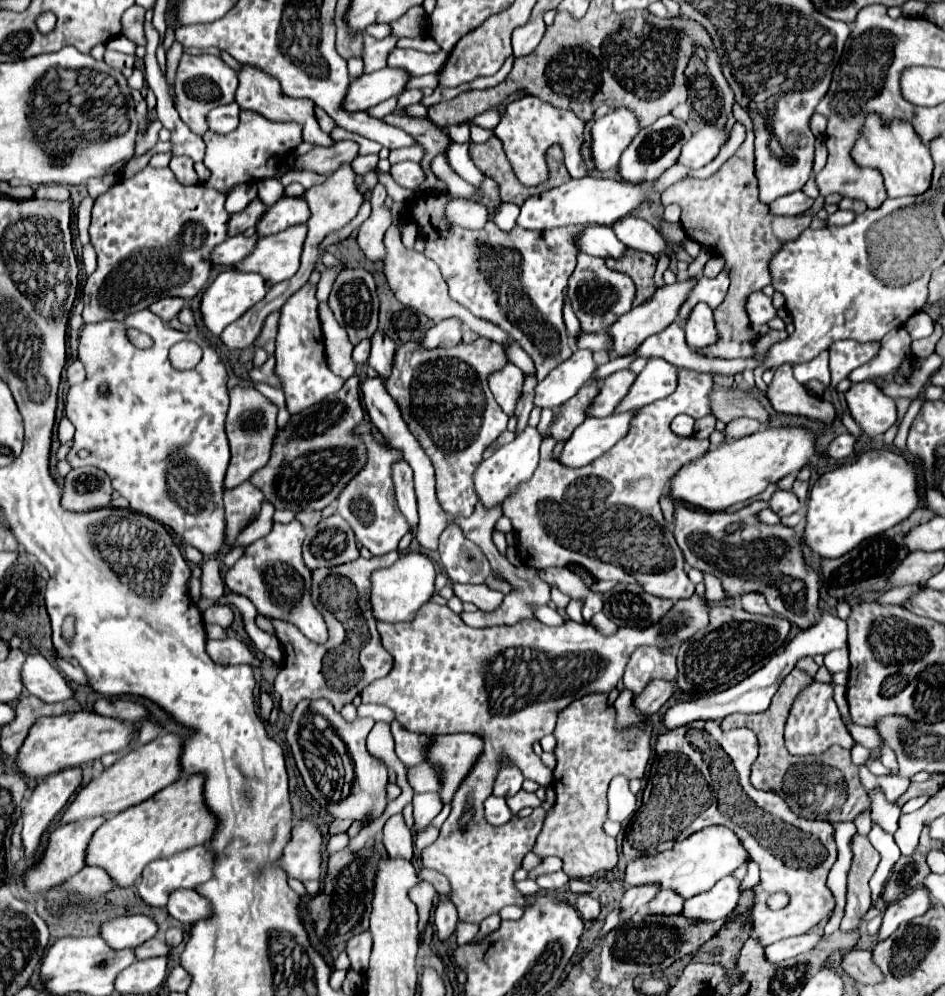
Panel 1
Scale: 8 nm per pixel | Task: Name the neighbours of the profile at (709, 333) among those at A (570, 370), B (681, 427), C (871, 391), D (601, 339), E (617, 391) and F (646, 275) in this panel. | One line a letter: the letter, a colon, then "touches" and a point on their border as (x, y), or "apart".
A: apart
B: apart
C: apart
D: apart
E: apart
F: apart

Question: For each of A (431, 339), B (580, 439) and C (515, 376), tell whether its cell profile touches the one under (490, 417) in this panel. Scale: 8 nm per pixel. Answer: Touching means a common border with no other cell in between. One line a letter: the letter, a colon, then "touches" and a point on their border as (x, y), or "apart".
A: touches (438, 347)
B: apart
C: touches (490, 389)

